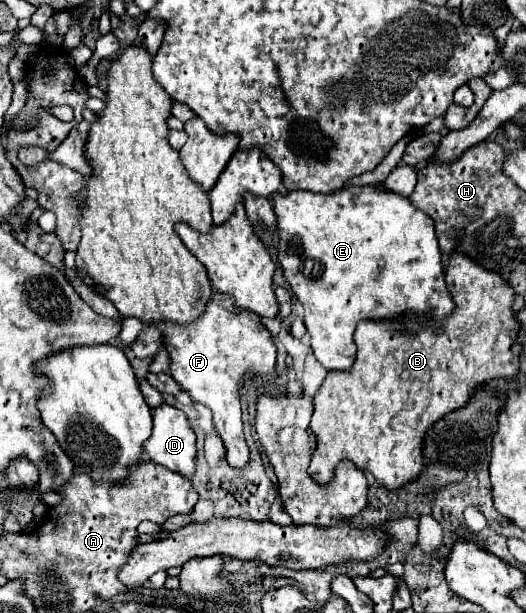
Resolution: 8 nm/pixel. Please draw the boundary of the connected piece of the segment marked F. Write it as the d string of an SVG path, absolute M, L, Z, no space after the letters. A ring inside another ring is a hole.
M215 292L211 296L211 302L203 314L203 318L199 318L199 322L195 322L195 326L165 326L165 348L171 356L171 368L169 374L177 380L177 384L191 396L193 402L207 406L213 412L213 424L217 434L221 436L221 440L225 442L227 448L227 462L231 468L243 470L249 462L249 446L245 442L243 436L243 422L241 422L241 404L239 404L239 390L243 386L245 380L249 380L253 374L269 374L275 370L275 342L269 334L269 330L263 326L261 316L245 310L245 308L237 308L235 300L231 296L225 296L221 292Z

